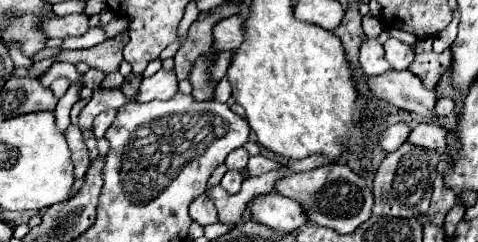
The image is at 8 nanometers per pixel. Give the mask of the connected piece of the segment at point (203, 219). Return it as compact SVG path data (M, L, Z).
M200 195L198 199L192 201L190 215L200 225L212 225L212 223L218 221L218 211L216 211L212 199L208 199L206 195Z

